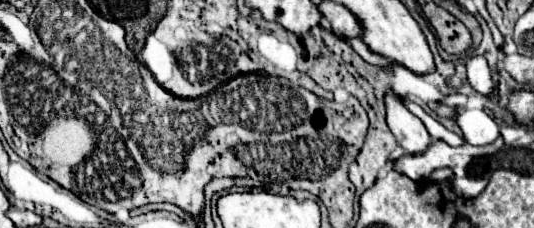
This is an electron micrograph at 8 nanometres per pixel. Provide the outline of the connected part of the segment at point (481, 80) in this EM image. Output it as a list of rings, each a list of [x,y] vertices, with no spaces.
[[[473,56],[469,58],[467,64],[467,82],[471,84],[473,90],[485,96],[495,96],[495,80],[493,72],[483,56]]]

